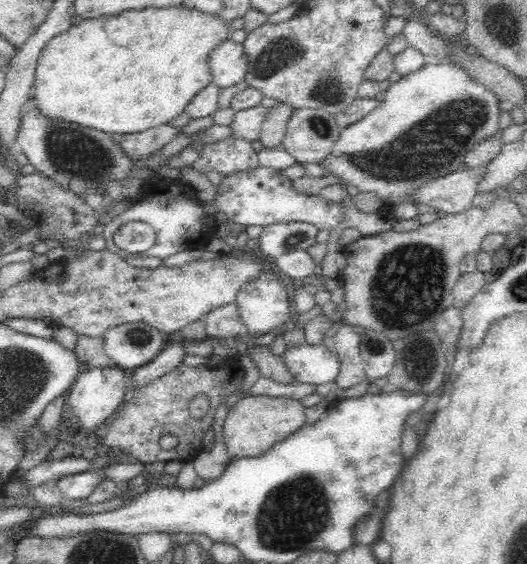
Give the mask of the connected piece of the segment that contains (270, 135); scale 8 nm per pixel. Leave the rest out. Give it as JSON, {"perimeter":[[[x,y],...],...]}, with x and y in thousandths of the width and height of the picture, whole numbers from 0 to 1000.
{"perimeter":[[[528,181],[510,193],[491,243],[501,262],[524,262],[537,255],[546,222],[545,211],[558,200],[558,195],[546,183],[537,181]]]}

